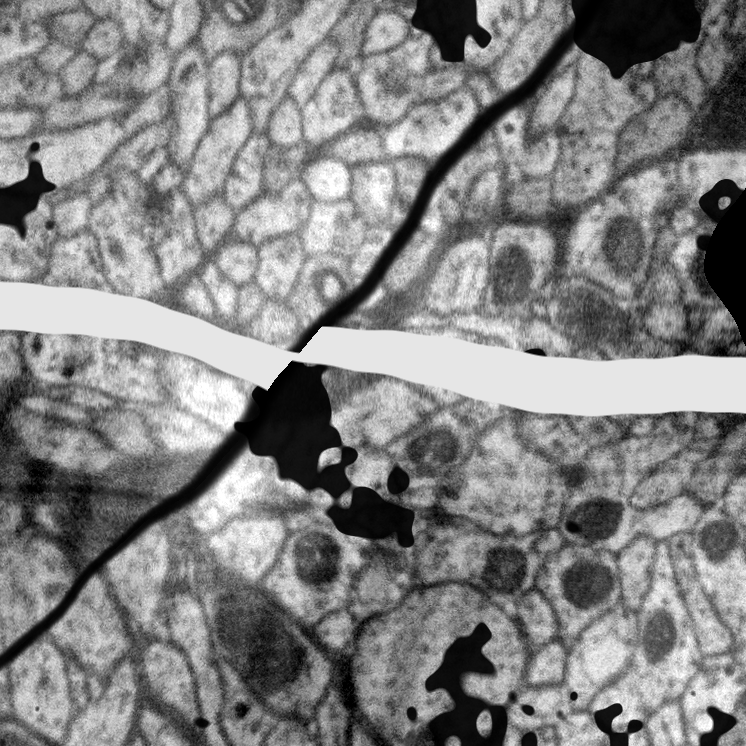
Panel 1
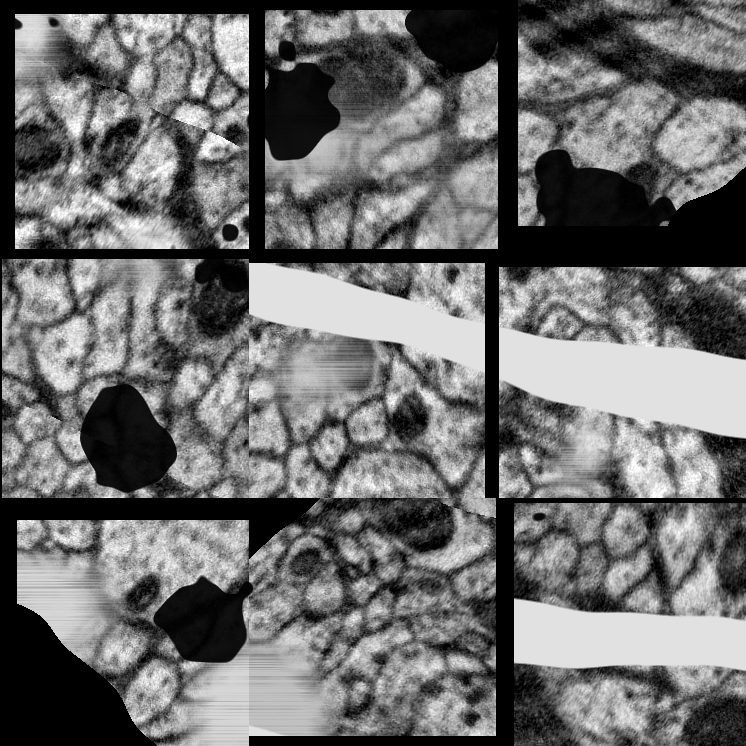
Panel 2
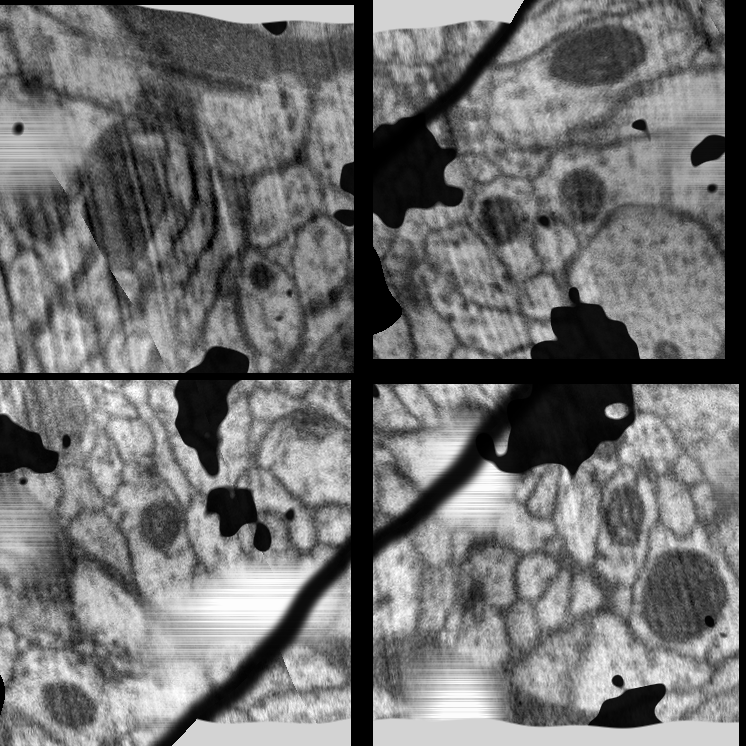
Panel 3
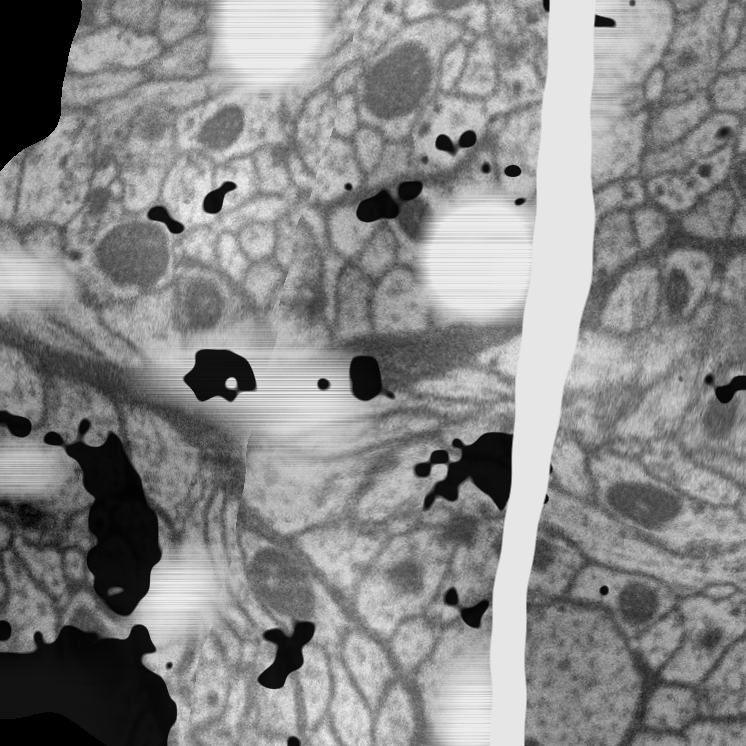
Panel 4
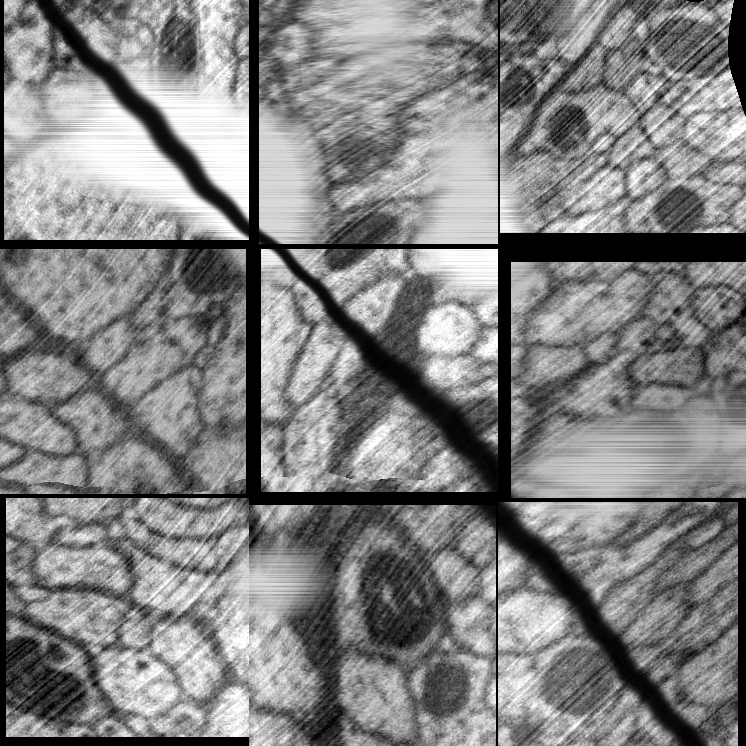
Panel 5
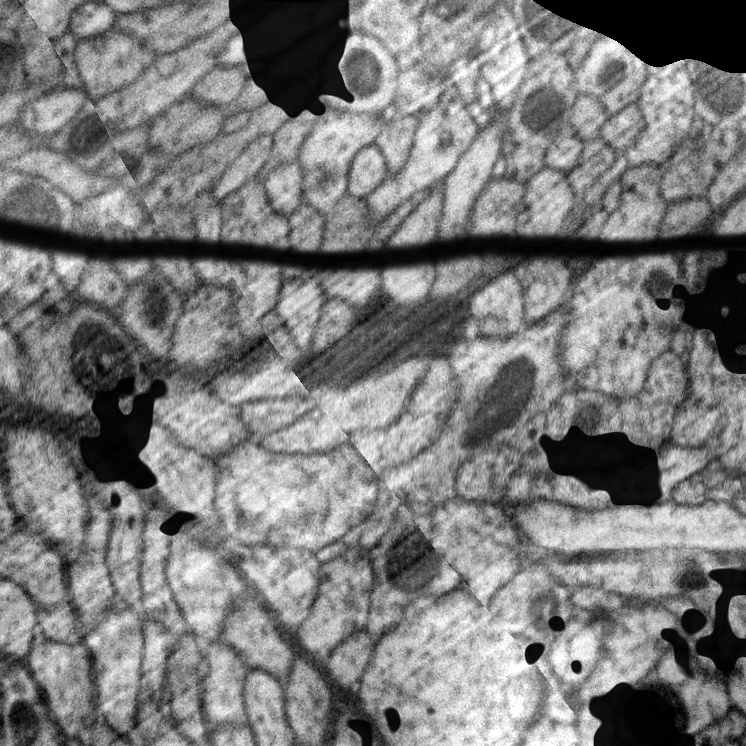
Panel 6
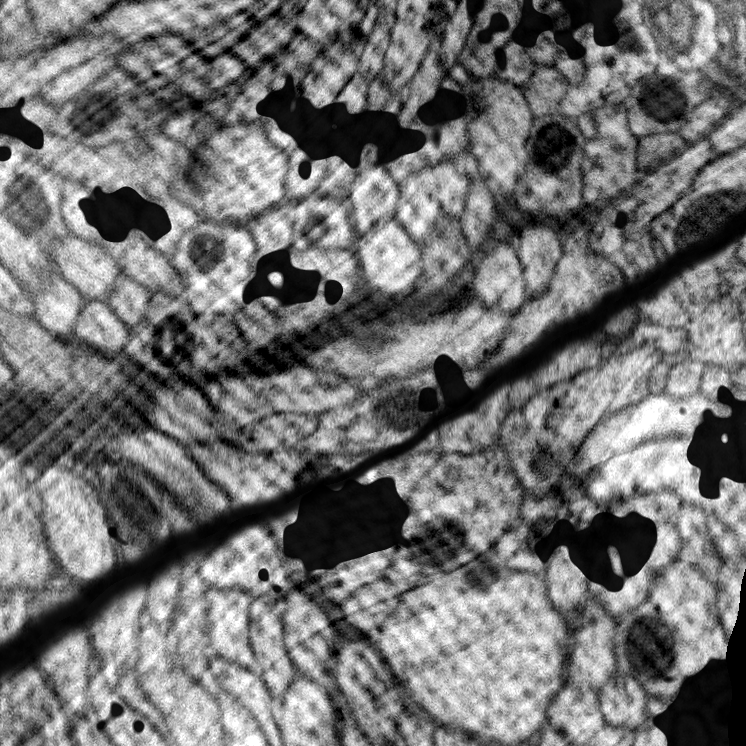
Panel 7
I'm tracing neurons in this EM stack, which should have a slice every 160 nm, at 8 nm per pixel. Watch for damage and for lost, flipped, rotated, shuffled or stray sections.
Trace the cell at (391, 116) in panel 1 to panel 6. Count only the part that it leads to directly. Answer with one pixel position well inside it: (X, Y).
(395, 140)

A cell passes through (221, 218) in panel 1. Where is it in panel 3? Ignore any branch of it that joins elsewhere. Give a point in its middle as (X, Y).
(544, 501)

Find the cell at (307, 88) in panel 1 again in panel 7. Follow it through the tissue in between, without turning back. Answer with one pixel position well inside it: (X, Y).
(329, 74)

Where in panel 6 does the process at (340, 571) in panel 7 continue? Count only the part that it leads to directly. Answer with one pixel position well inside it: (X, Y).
(344, 586)

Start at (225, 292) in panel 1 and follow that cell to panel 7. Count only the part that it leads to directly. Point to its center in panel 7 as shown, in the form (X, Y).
(99, 326)

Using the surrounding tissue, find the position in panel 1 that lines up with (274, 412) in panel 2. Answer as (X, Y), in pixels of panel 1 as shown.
(618, 682)

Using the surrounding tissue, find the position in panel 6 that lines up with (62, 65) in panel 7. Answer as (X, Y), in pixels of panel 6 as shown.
(108, 115)

